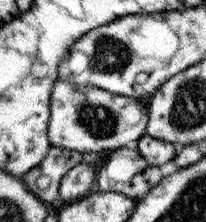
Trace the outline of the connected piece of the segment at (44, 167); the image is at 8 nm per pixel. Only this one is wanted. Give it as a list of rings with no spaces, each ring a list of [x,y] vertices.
[[[50,146],[40,164],[30,168],[21,175],[20,179],[31,194],[34,194],[41,201],[51,202],[58,196],[60,178],[68,170],[84,161],[99,163],[95,153],[84,154],[76,150]]]

